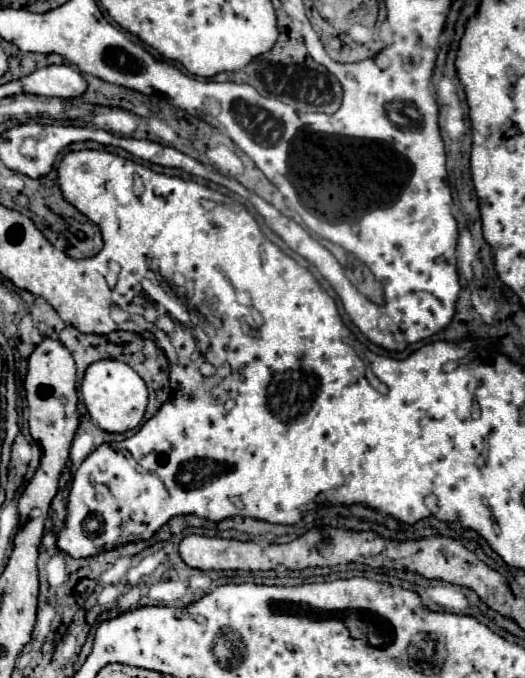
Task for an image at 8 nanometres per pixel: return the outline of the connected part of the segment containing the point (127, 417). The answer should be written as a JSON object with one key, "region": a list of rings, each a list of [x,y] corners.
{"region":[[[102,359],[92,363],[84,373],[80,393],[90,417],[98,423],[100,429],[108,433],[124,433],[138,427],[148,403],[148,389],[142,377],[130,365],[116,359]]]}

